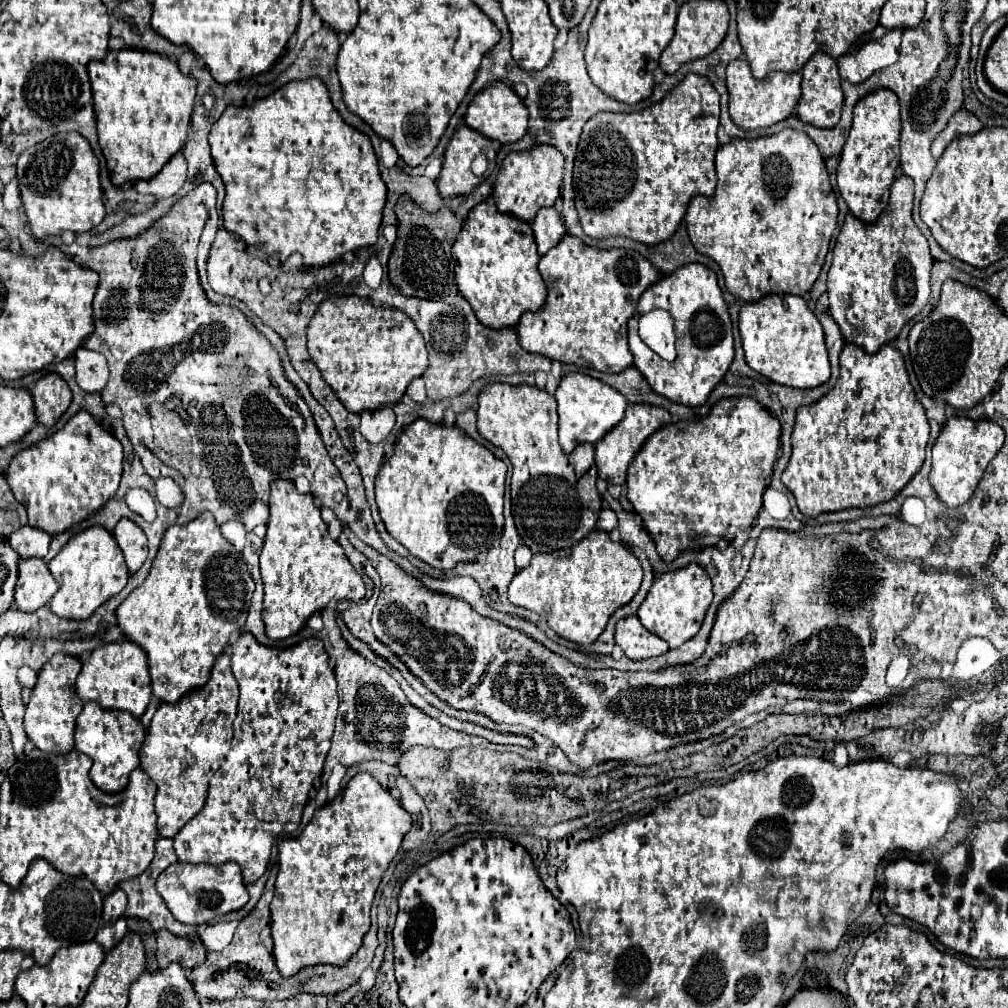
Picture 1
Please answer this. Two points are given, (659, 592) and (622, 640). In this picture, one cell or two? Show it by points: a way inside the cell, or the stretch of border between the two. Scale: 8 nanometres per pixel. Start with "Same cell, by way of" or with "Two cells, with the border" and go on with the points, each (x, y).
Two cells, with the border (637, 615), (640, 623), (650, 633), (664, 639), (671, 648)

